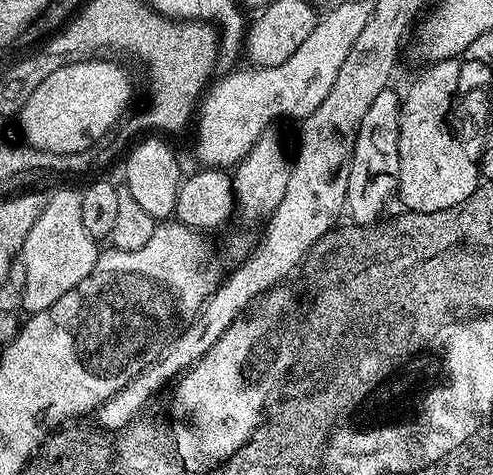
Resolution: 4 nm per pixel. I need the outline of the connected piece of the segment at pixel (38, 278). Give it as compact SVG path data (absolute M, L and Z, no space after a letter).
M78 188L59 189L55 194L52 192L45 203L45 211L41 211L29 235L25 235L21 254L25 267L21 300L28 314L40 313L53 307L53 303L57 303L65 291L73 291L77 283L81 283L81 279L93 271L93 263L99 258L101 249L95 246L98 245L96 238L85 231L85 222L81 219L82 198Z

